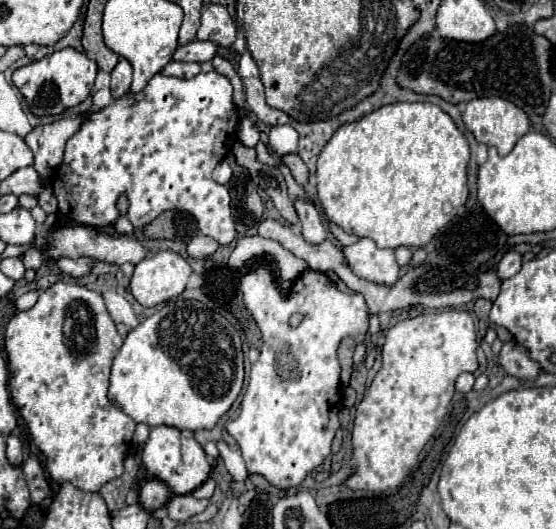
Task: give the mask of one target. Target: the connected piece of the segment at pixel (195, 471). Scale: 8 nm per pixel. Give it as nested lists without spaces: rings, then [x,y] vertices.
[[[155,426],[151,428],[149,440],[143,446],[143,464],[145,468],[159,480],[163,480],[173,494],[191,494],[195,488],[199,488],[211,472],[211,466],[205,458],[205,452],[201,444],[195,442],[195,438],[187,438],[181,430],[171,426]]]

